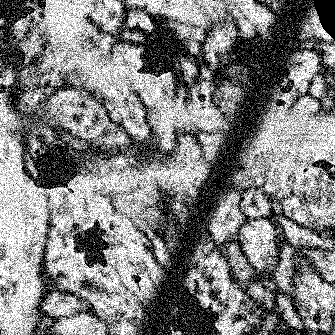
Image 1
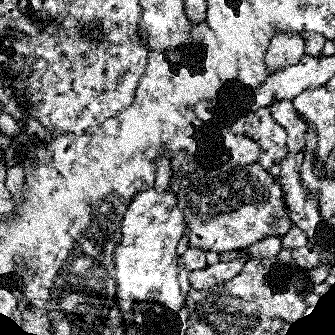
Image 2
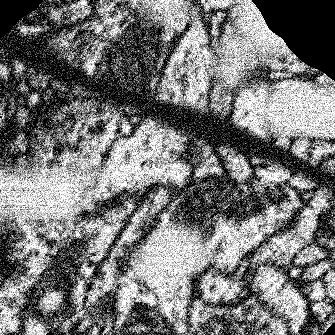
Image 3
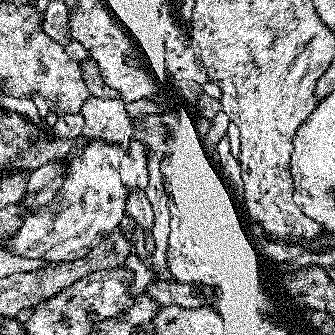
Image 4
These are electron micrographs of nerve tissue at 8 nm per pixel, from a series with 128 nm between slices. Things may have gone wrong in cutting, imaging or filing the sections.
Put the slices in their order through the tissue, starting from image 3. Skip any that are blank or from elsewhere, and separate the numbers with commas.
3, 2, 1, 4

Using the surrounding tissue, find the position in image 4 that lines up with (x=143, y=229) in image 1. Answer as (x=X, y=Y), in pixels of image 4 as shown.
(x=232, y=114)

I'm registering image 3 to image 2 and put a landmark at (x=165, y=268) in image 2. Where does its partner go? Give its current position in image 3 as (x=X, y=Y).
(x=179, y=285)

